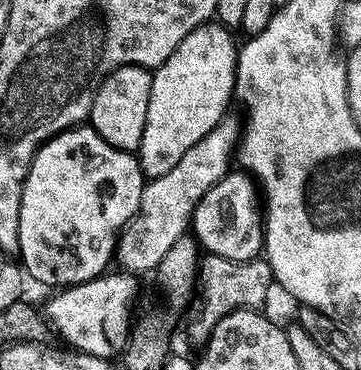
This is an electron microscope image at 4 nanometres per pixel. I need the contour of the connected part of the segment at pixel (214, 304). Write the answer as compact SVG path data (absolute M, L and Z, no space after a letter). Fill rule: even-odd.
M206 256L200 262L200 298L202 307L198 310L198 319L190 326L190 338L197 344L205 344L210 338L212 328L224 316L233 310L258 310L266 302L266 293L275 285L274 273L270 263L261 257L251 262L237 262L227 258Z

